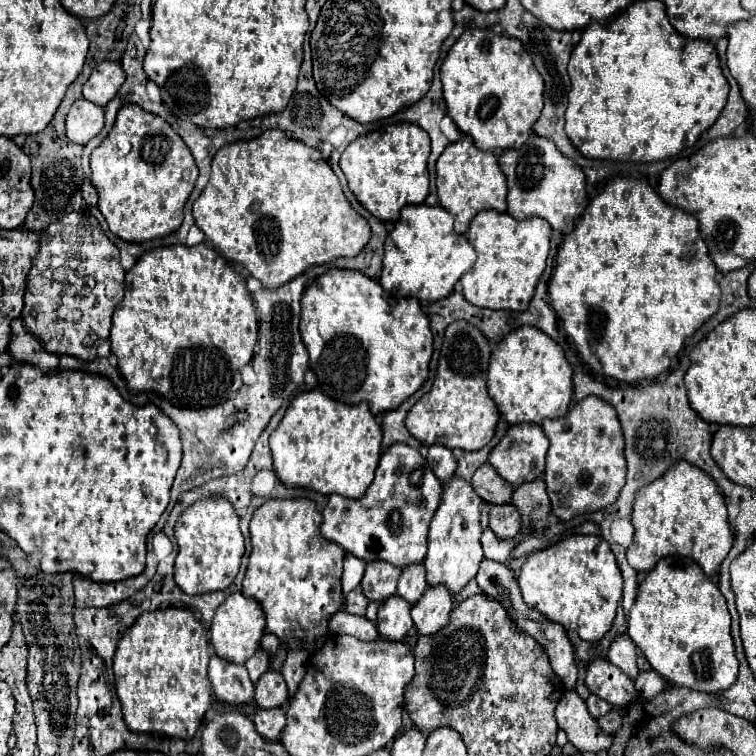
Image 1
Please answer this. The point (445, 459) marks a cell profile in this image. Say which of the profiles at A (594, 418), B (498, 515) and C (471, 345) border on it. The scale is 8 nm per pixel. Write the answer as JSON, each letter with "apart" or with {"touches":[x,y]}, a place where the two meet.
{"A":"apart","B":"apart","C":{"touches":[442,445]}}

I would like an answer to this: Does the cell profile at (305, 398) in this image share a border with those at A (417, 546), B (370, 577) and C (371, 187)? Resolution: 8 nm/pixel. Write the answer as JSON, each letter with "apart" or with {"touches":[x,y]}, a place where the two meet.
{"A":{"touches":[368,486]},"B":"apart","C":"apart"}

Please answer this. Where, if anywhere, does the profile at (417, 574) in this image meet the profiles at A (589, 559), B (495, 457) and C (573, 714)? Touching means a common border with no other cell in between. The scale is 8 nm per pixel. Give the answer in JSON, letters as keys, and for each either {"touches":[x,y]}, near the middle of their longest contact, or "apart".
{"A":"apart","B":"apart","C":"apart"}

